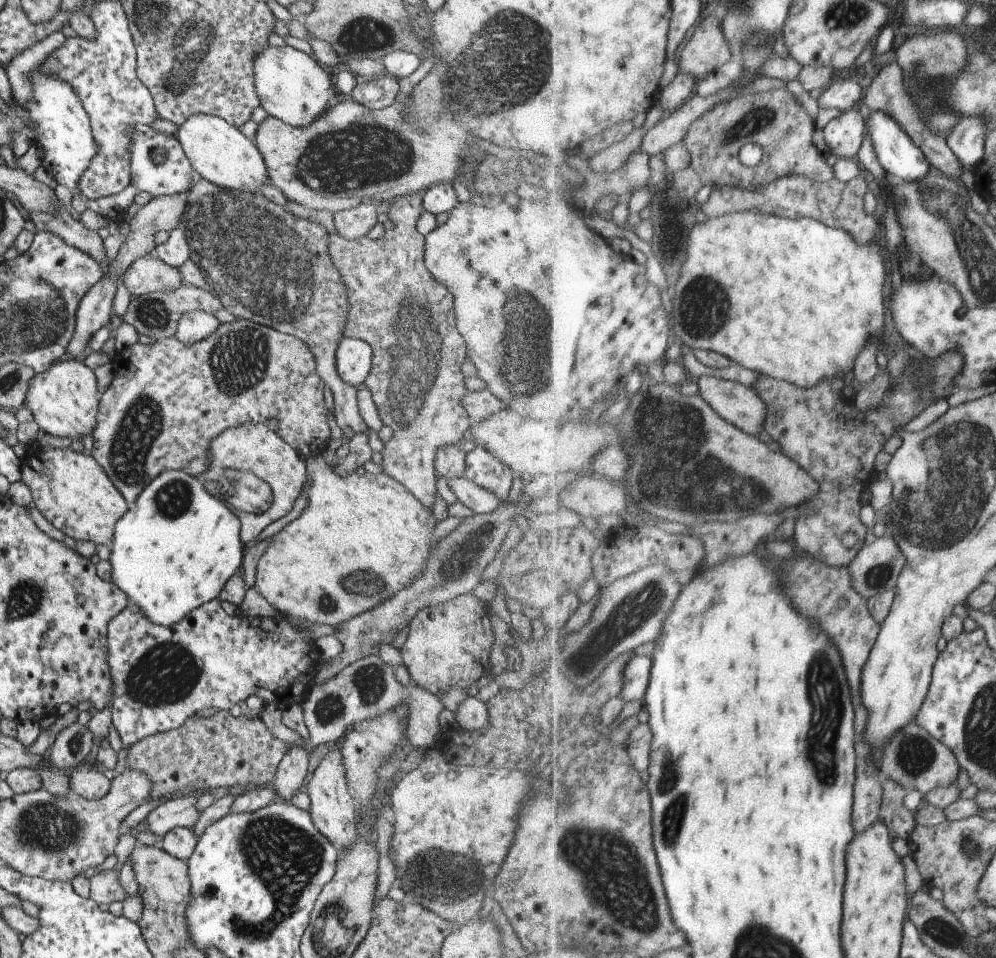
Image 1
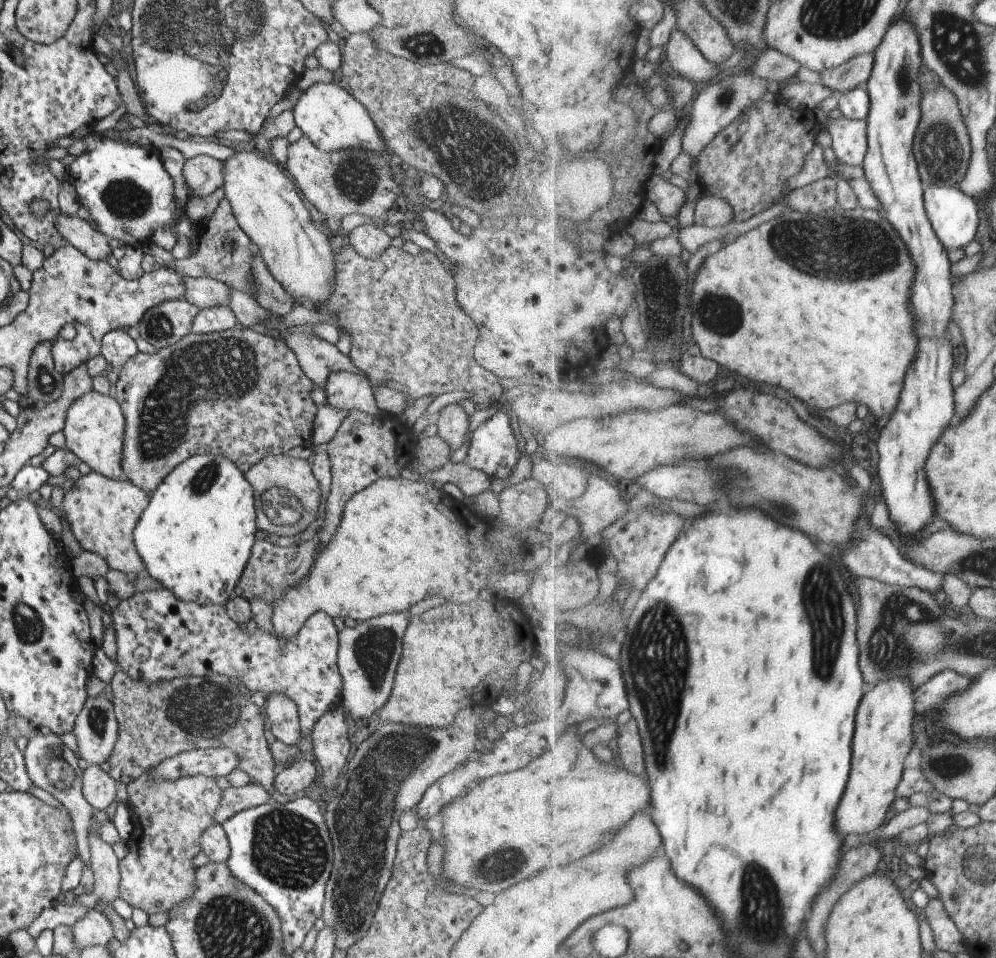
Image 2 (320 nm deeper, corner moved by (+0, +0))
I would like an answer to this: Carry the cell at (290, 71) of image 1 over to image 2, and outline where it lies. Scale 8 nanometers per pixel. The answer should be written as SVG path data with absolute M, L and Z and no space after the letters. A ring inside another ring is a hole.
M316 82L301 90L291 109L291 116L293 116L293 124L301 130L302 136L322 152L357 148L357 150L369 150L379 154L388 153L367 110L353 96L331 82Z

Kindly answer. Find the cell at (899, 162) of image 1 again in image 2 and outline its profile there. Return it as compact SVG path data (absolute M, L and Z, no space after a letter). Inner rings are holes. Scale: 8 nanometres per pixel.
M948 182L931 184L924 188L924 202L928 210L929 220L932 221L933 229L936 230L937 236L941 238L941 244L945 250L958 256L960 251L975 241L977 228L979 228L979 204L971 196L963 192L958 183Z

